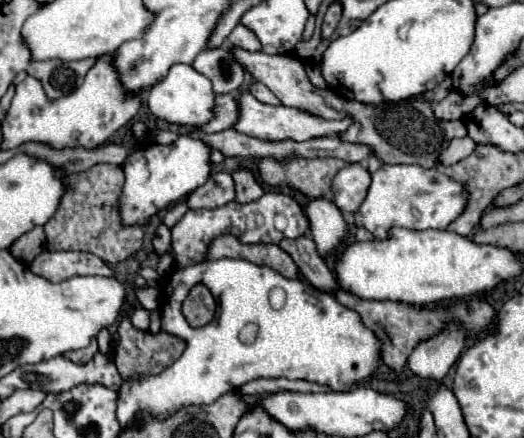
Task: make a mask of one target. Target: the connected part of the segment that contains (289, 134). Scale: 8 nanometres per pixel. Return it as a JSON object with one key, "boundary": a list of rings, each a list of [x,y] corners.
{"boundary":[[[249,92],[237,94],[239,102],[239,120],[235,124],[237,132],[243,132],[247,136],[267,140],[267,142],[277,142],[277,140],[295,140],[295,142],[305,142],[311,138],[321,138],[321,136],[333,136],[333,134],[343,134],[351,124],[353,118],[341,118],[341,120],[325,120],[315,114],[309,114],[299,108],[289,108],[289,106],[269,106],[259,100],[255,100]]]}

